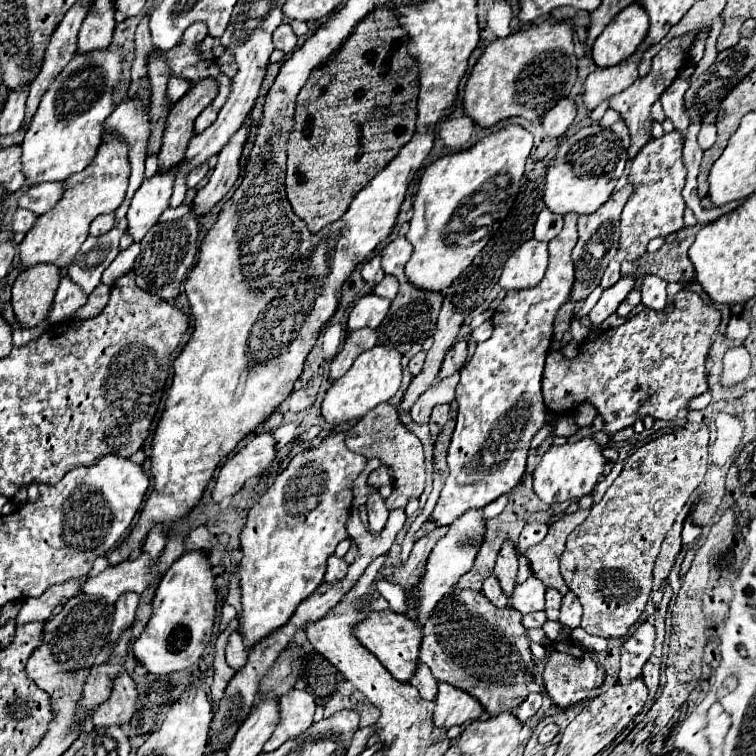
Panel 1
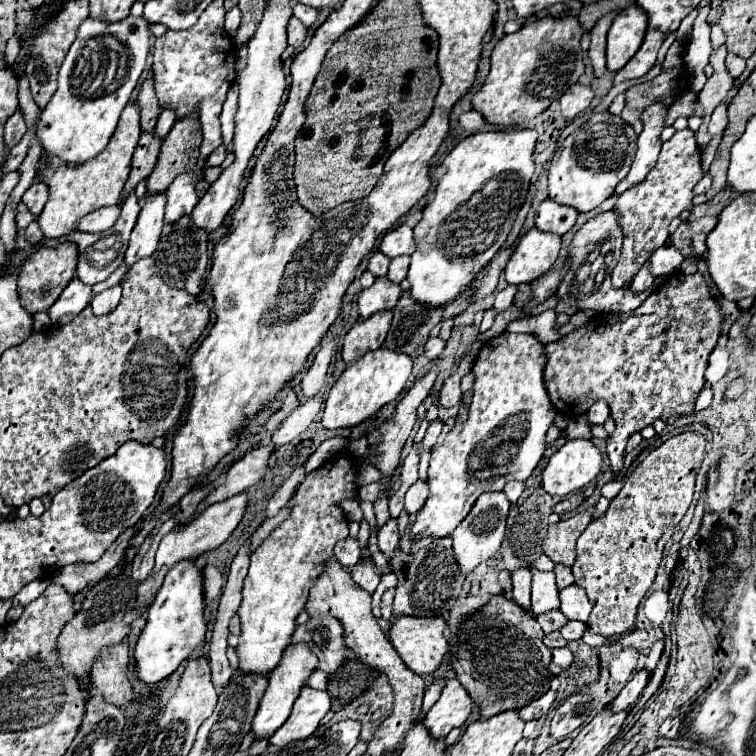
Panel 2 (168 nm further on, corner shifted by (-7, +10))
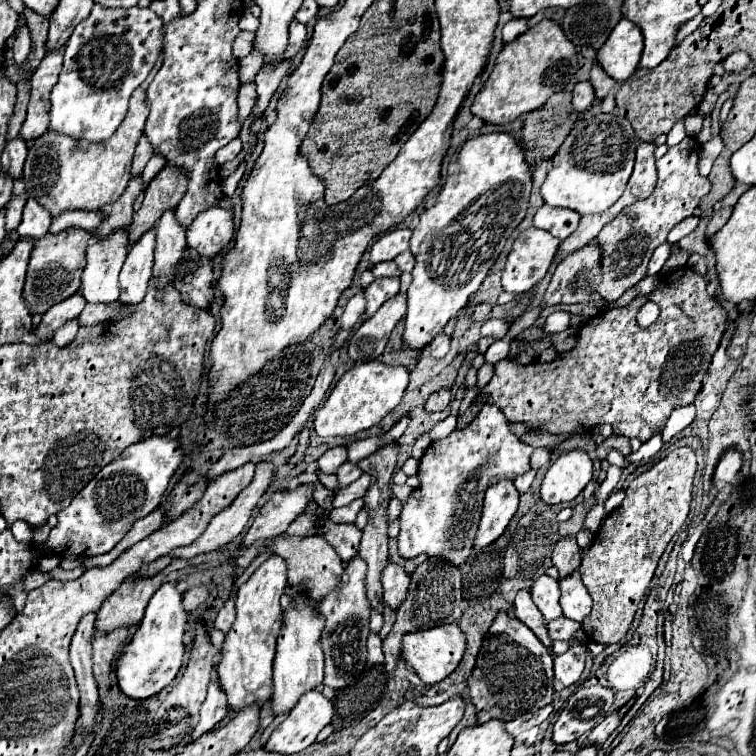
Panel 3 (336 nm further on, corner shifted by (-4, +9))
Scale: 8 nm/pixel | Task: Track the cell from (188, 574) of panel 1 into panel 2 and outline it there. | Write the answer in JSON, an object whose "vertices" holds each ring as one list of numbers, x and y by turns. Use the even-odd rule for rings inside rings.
{"vertices":[[182,560,166,574,162,588,148,606,146,626,140,632,136,650,134,650,134,676,146,684,156,684,168,678,192,652,204,642,206,622,204,622,204,590,202,590,202,572,194,566,192,560]]}

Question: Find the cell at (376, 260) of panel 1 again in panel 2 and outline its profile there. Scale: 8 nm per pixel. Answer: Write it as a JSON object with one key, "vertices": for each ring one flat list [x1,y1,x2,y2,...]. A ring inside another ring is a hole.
{"vertices":[[374,252,372,258,370,258,370,264,368,264,368,270,374,276,386,276,388,274,388,264,390,264,388,256,382,256,382,252]]}

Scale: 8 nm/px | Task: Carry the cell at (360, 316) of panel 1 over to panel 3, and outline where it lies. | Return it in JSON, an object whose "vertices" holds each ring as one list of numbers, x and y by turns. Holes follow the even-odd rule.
{"vertices":[[381,277,375,279,367,289,365,289,365,299,367,299,367,309,365,317,371,317,377,313,377,309,391,297,399,293,399,279,397,277]]}

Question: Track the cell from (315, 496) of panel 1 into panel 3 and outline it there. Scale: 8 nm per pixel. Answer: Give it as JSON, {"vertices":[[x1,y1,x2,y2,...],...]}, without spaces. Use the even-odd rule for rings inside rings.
{"vertices":[[271,555,261,563,255,573,237,589,237,619,227,633,221,661,217,665,217,675,223,691,227,693,227,703,233,709,243,709,255,701,271,699,271,669,275,659,277,637,283,629,283,609,279,597,287,587,287,563,279,555]]}

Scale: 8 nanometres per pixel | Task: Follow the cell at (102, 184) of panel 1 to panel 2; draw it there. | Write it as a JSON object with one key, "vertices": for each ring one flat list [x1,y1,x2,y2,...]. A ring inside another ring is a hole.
{"vertices":[[130,100,120,116,118,128,116,128,114,136,110,138,110,144,102,150,102,156,96,156,94,160,88,160,86,164,76,166,76,164,62,164,62,160,58,160,58,156,46,156,46,152,42,152,38,170,36,170,36,178,40,178,40,182,44,182,50,190,48,204,44,206,44,210,38,218,44,238,60,240,68,232,72,232,74,226,86,214,90,214,102,206,118,204,120,194,122,194,124,184,130,174,130,162,132,162,134,148,138,144,138,136,140,136,140,108,134,100]]}

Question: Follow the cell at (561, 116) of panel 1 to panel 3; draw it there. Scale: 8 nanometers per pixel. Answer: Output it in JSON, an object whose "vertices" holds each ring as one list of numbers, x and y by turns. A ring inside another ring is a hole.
{"vertices":[[583,81,583,83,575,85,575,89,573,89,573,101,571,103,573,103,573,109,577,113,583,113,585,109,589,109,591,103,593,103,593,99,595,99,595,91,593,91,593,87,591,87,589,81]]}

